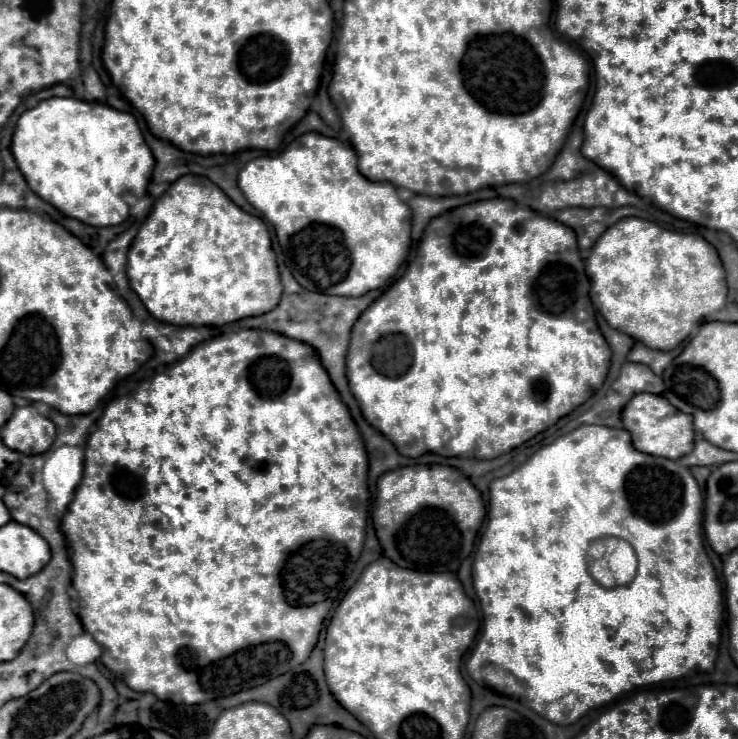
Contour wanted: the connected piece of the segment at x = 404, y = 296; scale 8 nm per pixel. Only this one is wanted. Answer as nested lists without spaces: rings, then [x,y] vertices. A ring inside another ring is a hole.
[[[505,198],[473,202],[433,218],[425,228],[417,256],[409,262],[407,272],[379,300],[375,300],[353,326],[347,356],[347,378],[365,418],[389,436],[403,456],[417,458],[425,452],[435,452],[441,456],[473,456],[489,460],[521,446],[535,434],[553,426],[559,418],[573,412],[603,386],[611,360],[611,348],[597,326],[595,309],[589,300],[589,278],[585,276],[585,266],[581,278],[581,262],[573,228],[531,208],[513,208],[511,200]]]

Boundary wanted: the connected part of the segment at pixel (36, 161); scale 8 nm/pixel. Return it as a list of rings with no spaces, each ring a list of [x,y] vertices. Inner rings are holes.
[[[49,98],[23,112],[15,126],[11,150],[15,162],[19,164],[19,170],[37,196],[53,204],[63,214],[77,218],[89,226],[121,224],[129,216],[129,204],[125,202],[123,194],[129,192],[137,198],[145,196],[155,166],[153,152],[143,140],[133,114],[115,110],[109,104],[85,102],[79,98]]]

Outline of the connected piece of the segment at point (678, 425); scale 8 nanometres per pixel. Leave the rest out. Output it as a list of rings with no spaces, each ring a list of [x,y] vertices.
[[[647,392],[635,394],[623,410],[623,428],[631,432],[635,448],[639,448],[639,452],[647,452],[651,456],[677,460],[693,450],[695,434],[693,434],[691,416],[679,412],[673,404],[669,404],[669,400],[665,396],[647,394]]]

